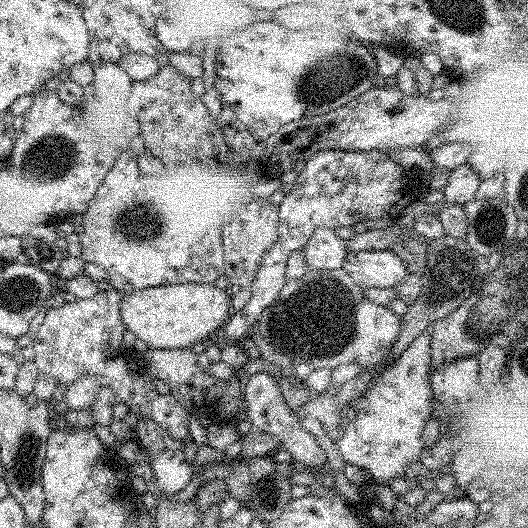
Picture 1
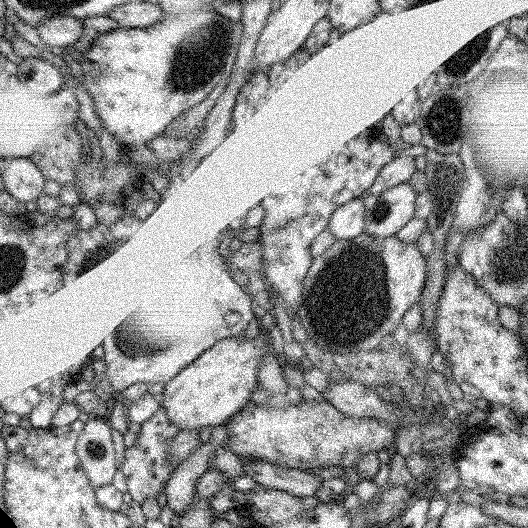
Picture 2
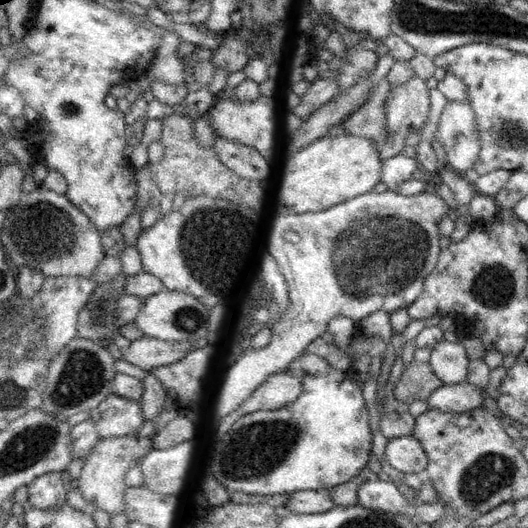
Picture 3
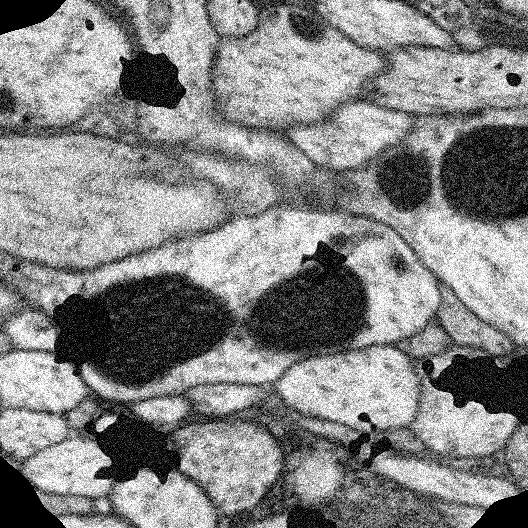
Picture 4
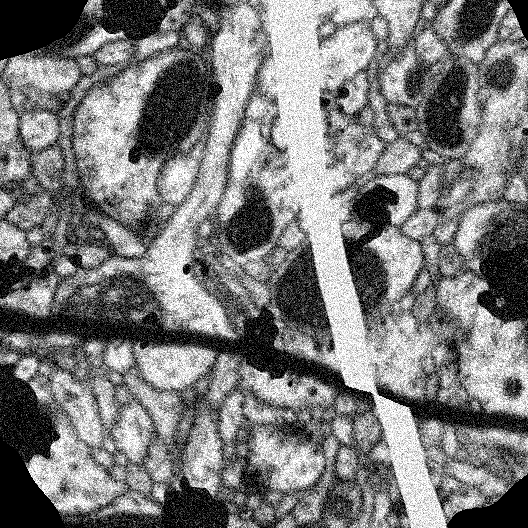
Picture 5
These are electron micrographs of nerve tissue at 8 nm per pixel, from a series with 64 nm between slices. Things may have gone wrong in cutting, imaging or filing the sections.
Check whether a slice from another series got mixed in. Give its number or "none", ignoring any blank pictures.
4

